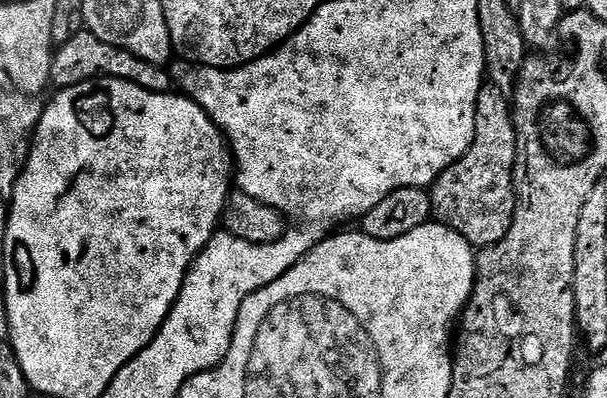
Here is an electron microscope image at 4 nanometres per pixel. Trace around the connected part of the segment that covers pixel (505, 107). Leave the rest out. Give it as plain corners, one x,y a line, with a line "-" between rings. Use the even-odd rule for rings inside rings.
484,83
477,94
475,133
469,150
435,179
429,191
434,219
449,230
457,230
472,248
488,248
509,234
517,199
517,145
508,93
497,90
493,83

